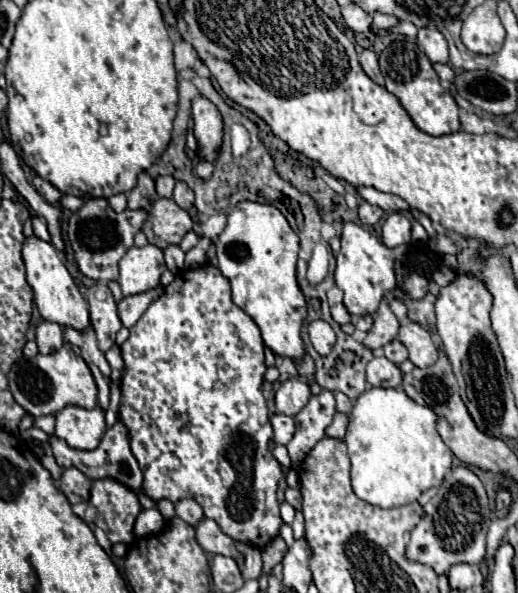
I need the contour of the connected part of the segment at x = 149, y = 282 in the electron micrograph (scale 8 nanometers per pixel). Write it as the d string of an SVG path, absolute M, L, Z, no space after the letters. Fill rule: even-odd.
M132 246L120 260L118 284L122 288L122 294L132 296L156 288L164 270L164 254L158 246Z

